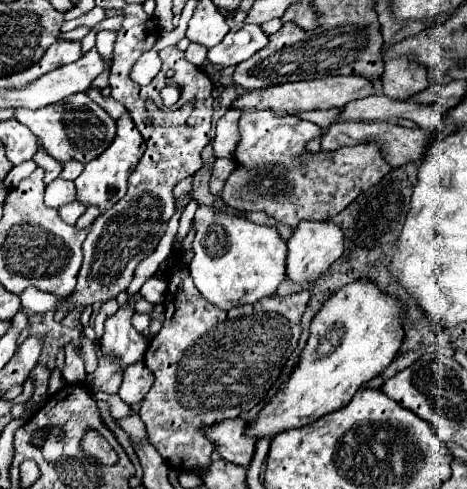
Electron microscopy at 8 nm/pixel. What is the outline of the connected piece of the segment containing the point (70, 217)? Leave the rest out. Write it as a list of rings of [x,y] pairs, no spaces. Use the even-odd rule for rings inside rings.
[[[72,202],[72,204],[64,204],[62,208],[58,208],[60,212],[60,218],[66,222],[66,224],[76,224],[76,220],[84,214],[86,206],[82,206],[80,202]]]

